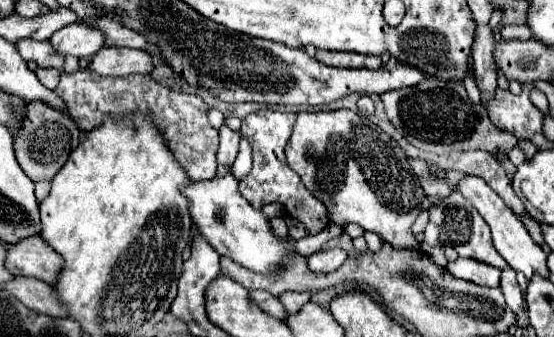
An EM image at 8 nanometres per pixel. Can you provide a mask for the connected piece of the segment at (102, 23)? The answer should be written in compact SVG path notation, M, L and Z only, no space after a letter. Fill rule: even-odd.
M88 19L86 23L90 23L92 27L98 27L106 35L106 45L108 47L114 45L114 47L142 49L142 51L148 51L150 55L158 55L160 57L160 51L156 49L156 45L152 45L150 41L146 41L134 29L118 23L116 19Z

